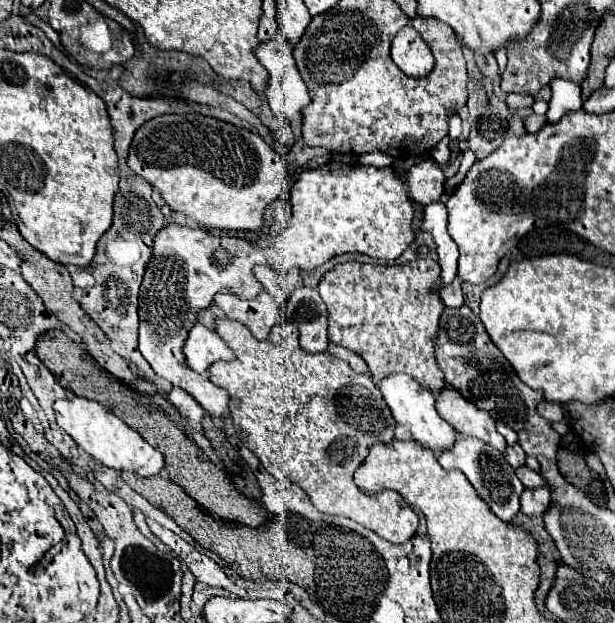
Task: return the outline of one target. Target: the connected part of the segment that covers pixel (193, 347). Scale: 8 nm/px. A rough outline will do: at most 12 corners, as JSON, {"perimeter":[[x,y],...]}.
{"perimeter":[[197,323],[183,353],[187,365],[205,373],[235,353],[213,329]]}

